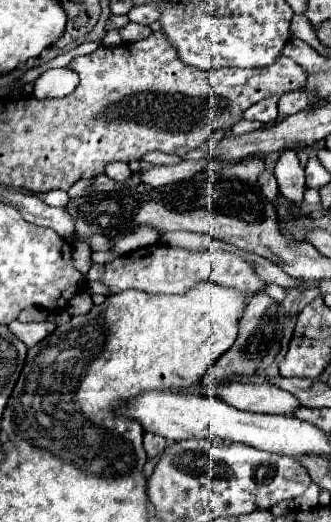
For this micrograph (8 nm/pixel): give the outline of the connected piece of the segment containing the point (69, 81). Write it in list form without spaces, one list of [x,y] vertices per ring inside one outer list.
[[[49,68],[35,80],[35,98],[63,98],[69,96],[79,86],[79,74],[65,68]]]

